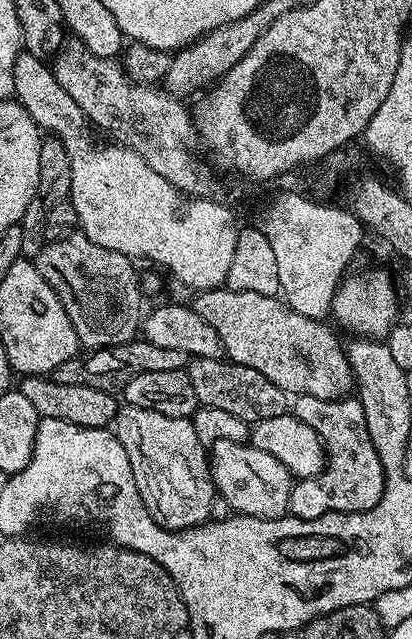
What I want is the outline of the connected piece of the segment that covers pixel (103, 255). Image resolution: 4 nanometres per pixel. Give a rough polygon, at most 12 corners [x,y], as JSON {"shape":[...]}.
{"shape":[[74,233],[35,257],[82,348],[143,322],[134,260]]}

